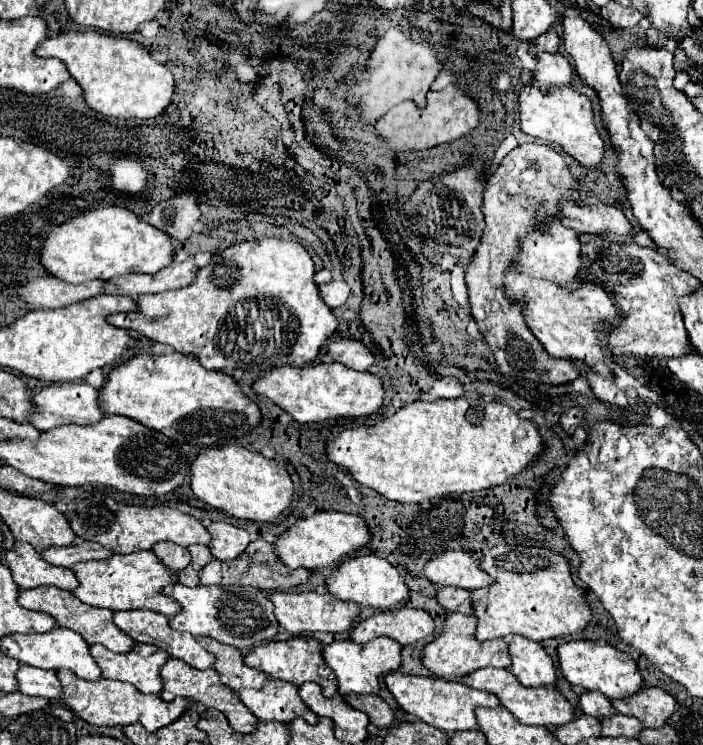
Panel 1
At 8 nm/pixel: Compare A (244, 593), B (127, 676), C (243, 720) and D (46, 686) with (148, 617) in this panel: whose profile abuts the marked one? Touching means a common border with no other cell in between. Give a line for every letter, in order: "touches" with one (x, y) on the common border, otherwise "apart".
A: touches (179, 630)
B: touches (155, 646)
C: touches (190, 664)
D: apart

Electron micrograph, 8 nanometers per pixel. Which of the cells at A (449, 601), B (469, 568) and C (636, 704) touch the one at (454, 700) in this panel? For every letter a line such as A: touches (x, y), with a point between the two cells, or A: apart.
A: apart
B: apart
C: apart

